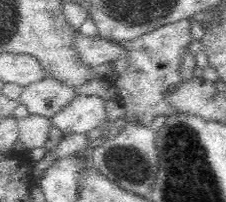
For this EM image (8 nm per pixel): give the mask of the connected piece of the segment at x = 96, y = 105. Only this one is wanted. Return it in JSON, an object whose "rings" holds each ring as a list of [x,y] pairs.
{"rings":[[[75,94],[74,99],[51,117],[51,123],[67,135],[70,133],[88,133],[100,127],[106,118],[104,105],[106,100],[94,94]]]}

